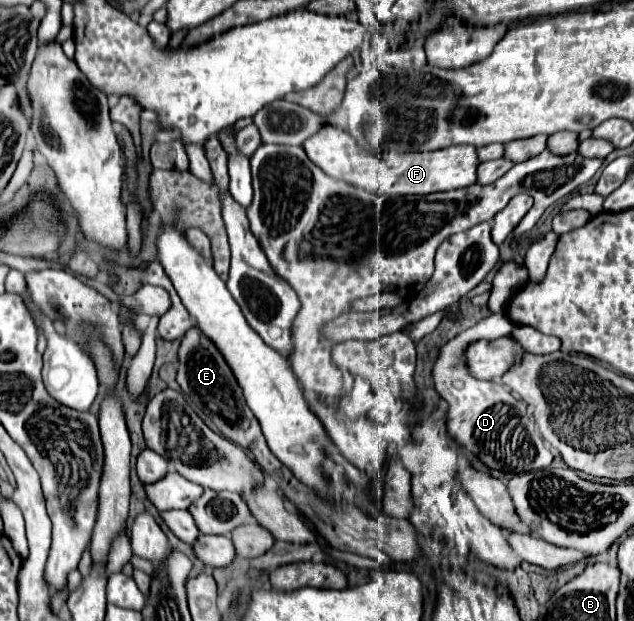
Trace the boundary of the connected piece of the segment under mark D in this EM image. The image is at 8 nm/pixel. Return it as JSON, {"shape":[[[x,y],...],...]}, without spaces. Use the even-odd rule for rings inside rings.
{"shape":[[[493,313],[475,326],[458,334],[440,347],[436,363],[432,367],[434,387],[448,403],[448,433],[450,437],[474,453],[488,469],[504,473],[530,473],[546,469],[552,463],[552,453],[540,433],[534,419],[518,415],[518,401],[502,385],[492,381],[480,381],[470,375],[464,362],[464,352],[469,344],[485,339],[495,340],[507,336],[514,325],[504,313]]]}

